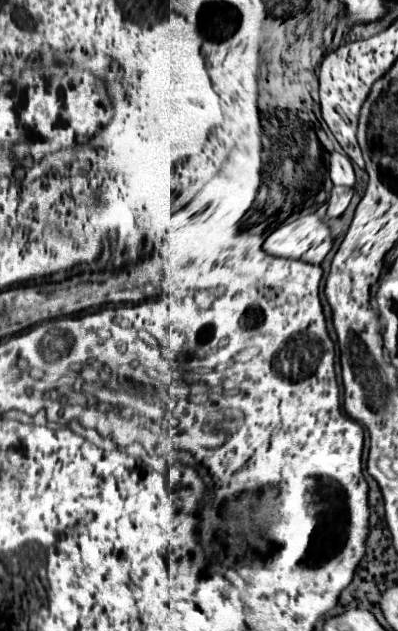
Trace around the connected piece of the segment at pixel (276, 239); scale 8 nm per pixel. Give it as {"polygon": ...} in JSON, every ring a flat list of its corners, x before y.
{"polygon":[[328,204,322,205,322,209,310,209,310,211,300,211,300,213,294,213,282,223,278,225,266,239,264,239,264,245,262,249,268,253,268,255,274,255,274,257,284,257,284,259,298,259,298,261,306,261,306,263,312,263,312,265,320,265,322,259,328,255,328,251,332,249,332,237,330,237,330,231,326,227,326,223,322,223,321,214,326,210]]}

